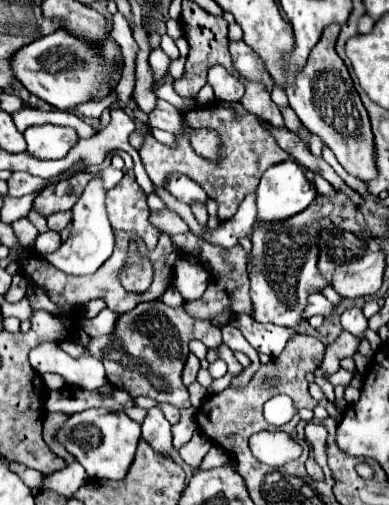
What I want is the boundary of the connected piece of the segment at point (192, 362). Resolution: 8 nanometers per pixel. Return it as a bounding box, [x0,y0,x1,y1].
[183,354,201,386]

